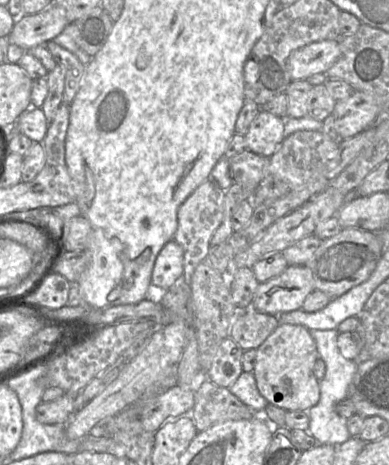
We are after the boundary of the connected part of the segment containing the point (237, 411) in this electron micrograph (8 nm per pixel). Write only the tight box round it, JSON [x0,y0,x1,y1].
[191,377,261,432]

